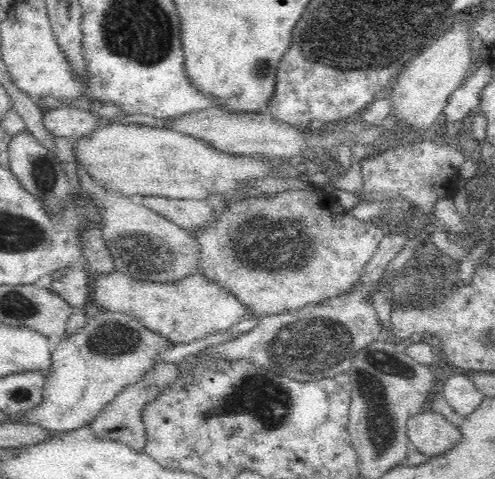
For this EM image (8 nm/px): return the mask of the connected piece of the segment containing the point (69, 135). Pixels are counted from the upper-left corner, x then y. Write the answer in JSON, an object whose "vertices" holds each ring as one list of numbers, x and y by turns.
{"vertices":[[68,106,49,110,43,114,42,119,44,119,46,131,50,131,58,138,68,140,75,146,82,138,85,138,84,136,88,136,105,123,92,111]]}

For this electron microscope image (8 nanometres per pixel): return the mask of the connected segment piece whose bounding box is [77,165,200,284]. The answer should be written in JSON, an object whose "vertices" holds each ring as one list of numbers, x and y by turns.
{"vertices":[[77,165,77,175,79,184,100,209,100,232,114,257,116,270,132,278,160,284,176,283,180,278,200,273,200,244,194,235,150,210,140,199,109,192,82,165]]}

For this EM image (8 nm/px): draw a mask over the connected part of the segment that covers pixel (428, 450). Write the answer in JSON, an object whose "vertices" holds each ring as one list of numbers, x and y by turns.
{"vertices":[[426,409,407,422,411,449,426,456,442,455,460,442,460,428,436,411]]}

